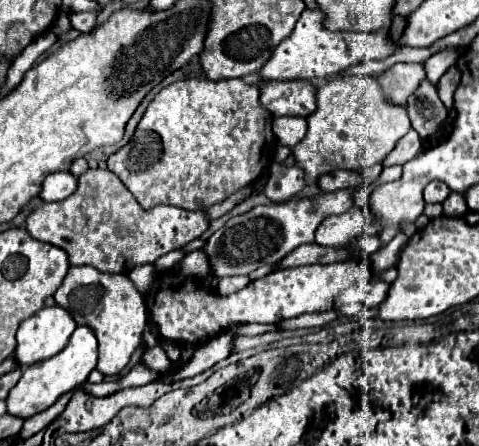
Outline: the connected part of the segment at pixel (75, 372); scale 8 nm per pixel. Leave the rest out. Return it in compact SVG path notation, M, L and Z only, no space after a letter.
M88 326L76 328L68 346L62 352L58 352L46 362L38 362L22 370L22 378L6 398L6 414L28 420L30 416L50 408L62 394L70 392L78 382L84 382L88 378L88 374L96 368L96 360L98 360L98 342L94 338L94 332Z

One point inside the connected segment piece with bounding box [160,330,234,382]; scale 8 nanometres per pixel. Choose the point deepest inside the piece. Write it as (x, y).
(216, 349)

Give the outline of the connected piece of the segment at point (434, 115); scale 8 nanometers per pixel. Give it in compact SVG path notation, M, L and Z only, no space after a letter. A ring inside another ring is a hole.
M422 80L414 96L410 96L406 110L412 120L412 128L420 134L420 138L436 134L448 116L442 100L438 98L436 86L428 80Z

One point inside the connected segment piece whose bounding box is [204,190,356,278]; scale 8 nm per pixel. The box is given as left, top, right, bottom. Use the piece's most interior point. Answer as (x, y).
(266, 234)

